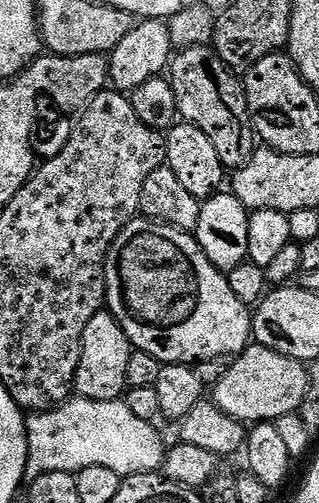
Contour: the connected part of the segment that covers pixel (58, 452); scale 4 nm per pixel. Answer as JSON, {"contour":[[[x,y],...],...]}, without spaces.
{"contour":[[[70,399],[65,403],[42,412],[37,415],[31,416],[34,418],[29,418],[26,421],[26,442],[30,445],[30,455],[26,463],[26,477],[33,479],[44,475],[45,473],[73,473],[77,474],[80,471],[84,471],[88,467],[98,467],[104,468],[108,471],[112,471],[120,478],[123,479],[138,479],[141,473],[158,473],[161,470],[162,462],[164,460],[164,448],[162,449],[162,441],[158,438],[158,433],[153,428],[153,424],[137,421],[128,411],[128,407],[121,400],[117,401],[84,401],[81,399]]]}

